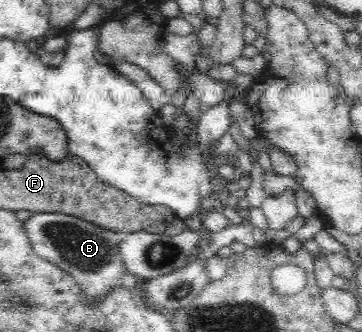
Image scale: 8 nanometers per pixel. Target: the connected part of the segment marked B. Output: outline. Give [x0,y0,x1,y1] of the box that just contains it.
[22,213,126,302]

